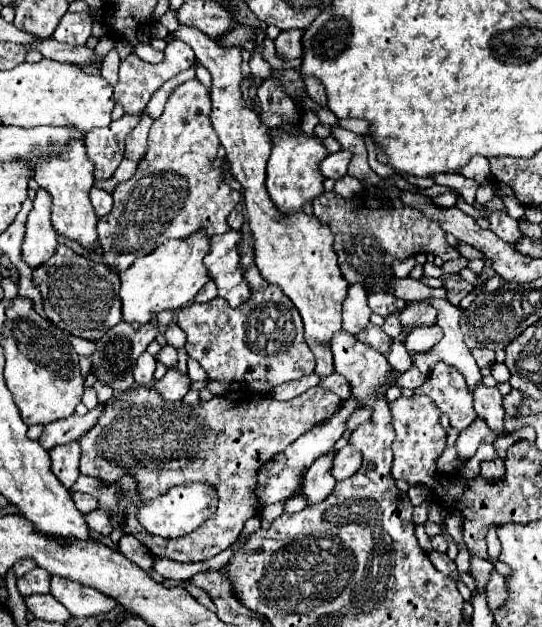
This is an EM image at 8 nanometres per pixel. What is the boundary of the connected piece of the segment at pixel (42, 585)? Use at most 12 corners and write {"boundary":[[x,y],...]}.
{"boundary":[[36,567],[16,579],[26,597],[48,593],[48,571]]}

